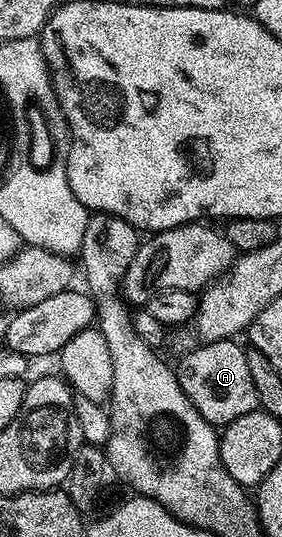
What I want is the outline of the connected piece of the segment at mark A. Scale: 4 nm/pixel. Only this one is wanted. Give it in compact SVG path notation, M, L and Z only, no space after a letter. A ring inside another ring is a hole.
M233 338L215 343L202 343L194 347L176 363L178 384L182 392L196 405L196 413L215 428L227 427L236 417L259 410L256 385L252 385L252 372L248 369L247 348L234 343Z

